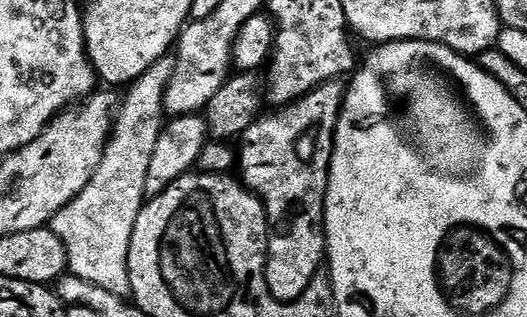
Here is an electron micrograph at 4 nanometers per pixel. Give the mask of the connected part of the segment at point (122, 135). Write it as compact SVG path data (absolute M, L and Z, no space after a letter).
M168 55L162 57L153 67L145 71L145 75L131 82L126 90L127 98L122 98L113 124L109 130L107 146L103 148L103 158L99 161L97 171L89 179L85 191L67 204L55 218L51 220L50 229L59 236L67 252L67 267L81 279L89 283L97 283L97 287L105 287L113 295L127 299L131 296L129 283L129 243L133 239L133 227L137 223L137 215L145 204L145 175L149 171L149 159L153 159L153 147L157 147L157 139L165 124L163 100L169 79L175 70L175 58Z

